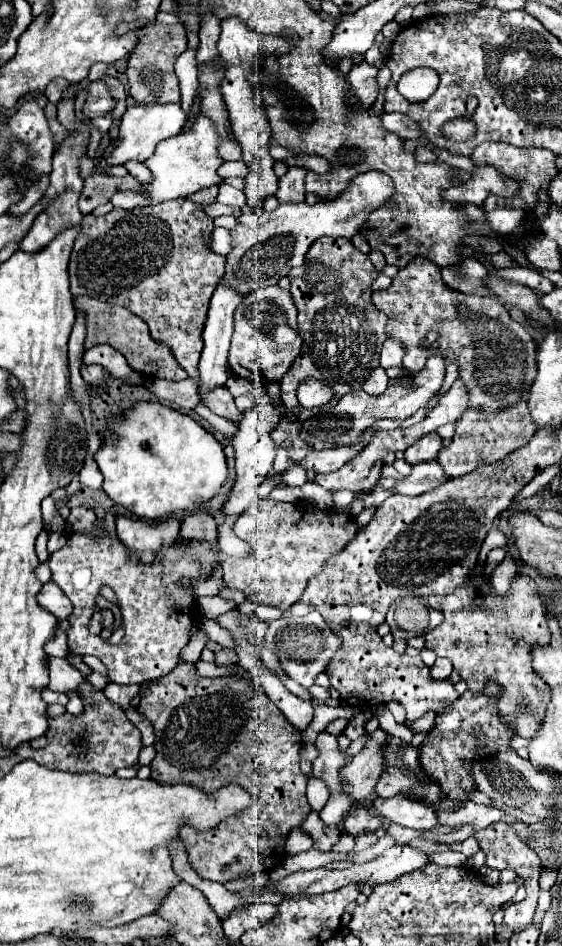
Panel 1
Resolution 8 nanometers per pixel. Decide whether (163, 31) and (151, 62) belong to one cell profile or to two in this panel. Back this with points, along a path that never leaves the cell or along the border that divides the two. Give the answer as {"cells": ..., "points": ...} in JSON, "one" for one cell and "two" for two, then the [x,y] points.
{"cells":"one","points":[[155,47]]}

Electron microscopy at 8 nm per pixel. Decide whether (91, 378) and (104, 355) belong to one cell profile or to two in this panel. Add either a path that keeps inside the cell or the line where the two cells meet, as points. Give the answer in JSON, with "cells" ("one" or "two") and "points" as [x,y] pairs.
{"cells":"two","points":[[83,363],[86,364],[86,366],[103,366],[104,370],[106,370],[106,372],[109,375]]}

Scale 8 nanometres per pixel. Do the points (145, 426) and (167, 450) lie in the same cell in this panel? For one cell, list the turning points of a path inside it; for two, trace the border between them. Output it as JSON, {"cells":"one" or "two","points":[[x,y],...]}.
{"cells":"one","points":[[161,434]]}

